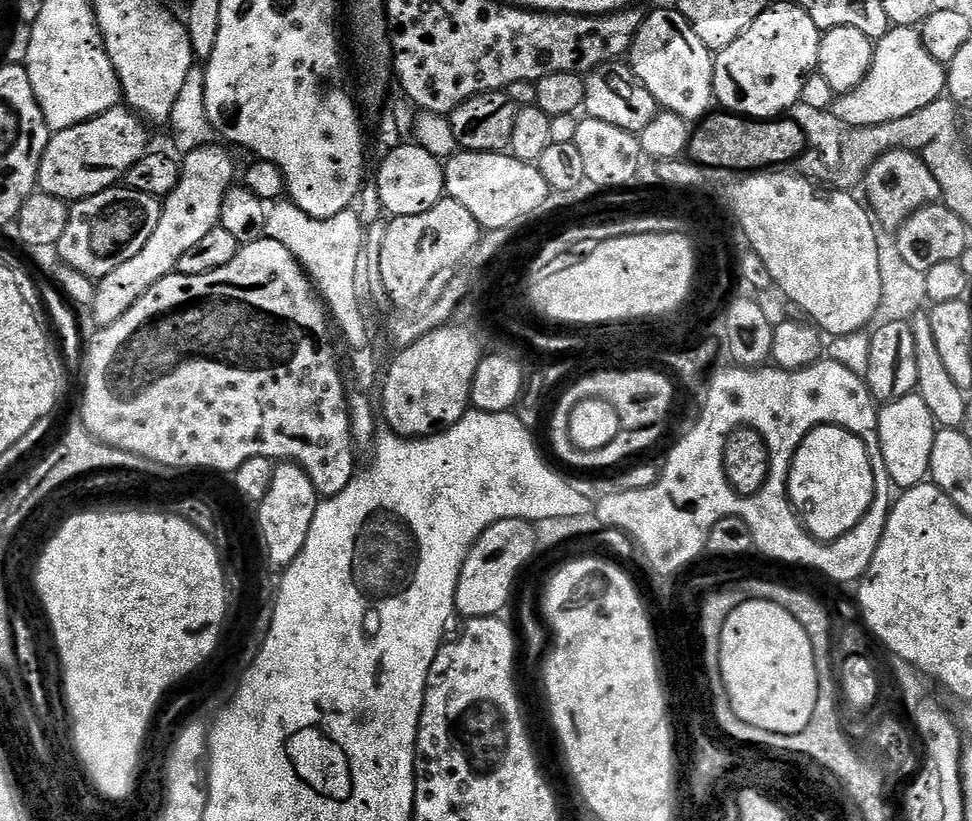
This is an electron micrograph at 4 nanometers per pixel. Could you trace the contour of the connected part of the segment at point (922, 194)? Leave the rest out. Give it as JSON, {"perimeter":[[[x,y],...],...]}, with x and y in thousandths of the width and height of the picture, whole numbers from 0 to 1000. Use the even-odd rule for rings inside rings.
{"perimeter":[[[936,179],[917,180],[898,195],[897,201],[891,206],[888,224],[893,236],[891,248],[900,272],[917,285],[923,283],[944,256],[968,242],[965,217],[961,217],[950,189],[943,188]]]}

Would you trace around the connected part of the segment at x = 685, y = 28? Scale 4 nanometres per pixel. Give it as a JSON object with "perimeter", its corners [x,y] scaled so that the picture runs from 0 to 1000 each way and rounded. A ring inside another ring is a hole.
{"perimeter":[[[694,9],[675,10],[664,18],[660,32],[656,32],[656,41],[652,46],[650,62],[644,69],[650,88],[669,110],[676,128],[684,136],[698,139],[709,149],[719,149],[729,140],[735,132],[735,65],[725,56],[722,46],[714,41],[710,27]]]}

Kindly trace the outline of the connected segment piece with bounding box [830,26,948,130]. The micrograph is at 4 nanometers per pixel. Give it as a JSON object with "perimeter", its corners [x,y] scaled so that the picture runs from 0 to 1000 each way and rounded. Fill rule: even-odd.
{"perimeter":[[[918,32],[906,49],[900,50],[897,79],[891,95],[879,110],[861,116],[854,135],[873,157],[904,156],[907,150],[932,144],[970,118],[974,101],[972,79],[965,77],[953,61],[947,34]]]}

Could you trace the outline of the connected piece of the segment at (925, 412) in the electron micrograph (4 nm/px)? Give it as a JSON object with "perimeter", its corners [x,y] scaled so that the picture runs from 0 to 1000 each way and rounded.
{"perimeter":[[[941,480],[932,485],[917,487],[904,498],[903,533],[907,538],[907,558],[912,558],[912,572],[916,572],[916,582],[923,596],[939,594],[952,588],[957,580],[957,548],[961,548],[961,533],[965,525],[965,518],[961,514],[961,504],[949,485]]]}

